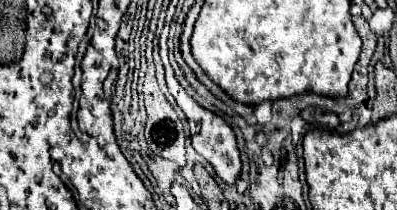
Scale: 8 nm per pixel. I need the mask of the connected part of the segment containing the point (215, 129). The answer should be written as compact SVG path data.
M162 56L162 64L166 68L166 84L168 84L168 90L170 94L176 98L178 106L182 108L182 112L186 114L188 118L188 124L190 124L190 136L192 136L192 146L194 150L204 156L212 168L216 170L216 174L228 184L228 186L234 186L238 176L240 176L240 170L242 170L242 164L240 164L240 152L238 152L238 144L236 144L236 136L232 132L232 128L220 118L216 116L214 112L206 110L206 108L188 108L190 106L190 96L184 92L184 88L178 84L178 80L174 78L174 72L172 72L172 66L168 62L168 56Z

